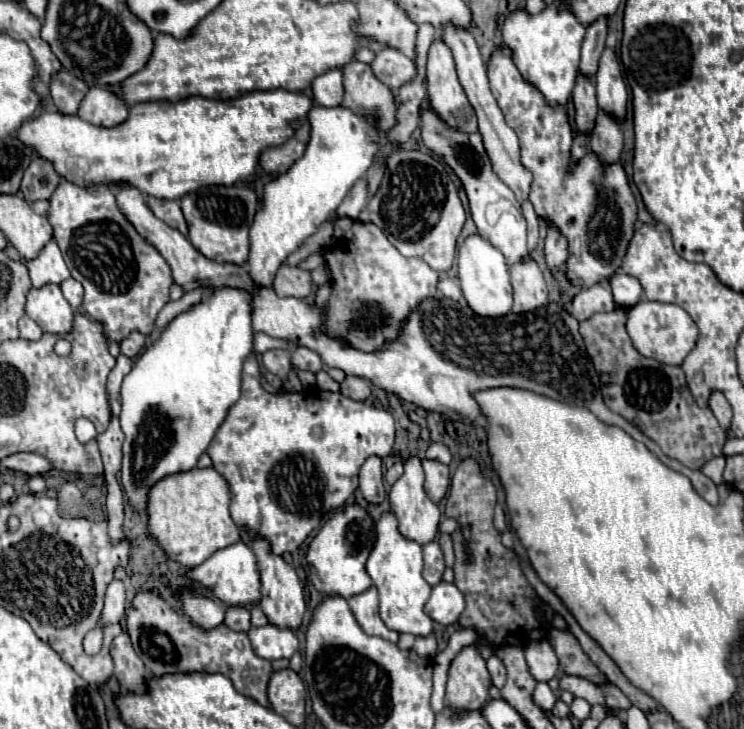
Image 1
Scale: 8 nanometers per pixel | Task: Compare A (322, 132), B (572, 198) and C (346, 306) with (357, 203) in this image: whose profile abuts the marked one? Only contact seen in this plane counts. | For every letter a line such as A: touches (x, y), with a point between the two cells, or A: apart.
A: touches (346, 194)
B: apart
C: touches (348, 217)

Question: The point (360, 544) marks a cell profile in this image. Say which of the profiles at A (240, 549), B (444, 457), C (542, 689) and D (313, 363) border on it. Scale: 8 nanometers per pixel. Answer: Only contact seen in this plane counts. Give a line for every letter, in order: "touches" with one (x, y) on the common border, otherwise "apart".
A: apart
B: apart
C: apart
D: apart

